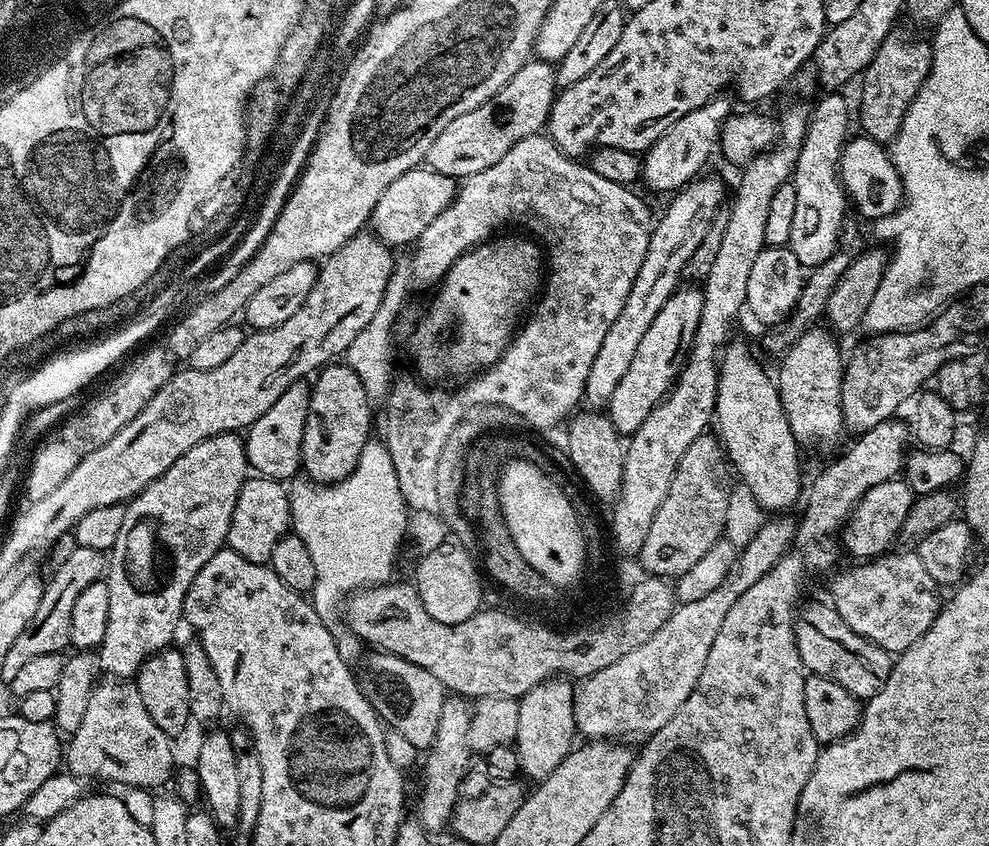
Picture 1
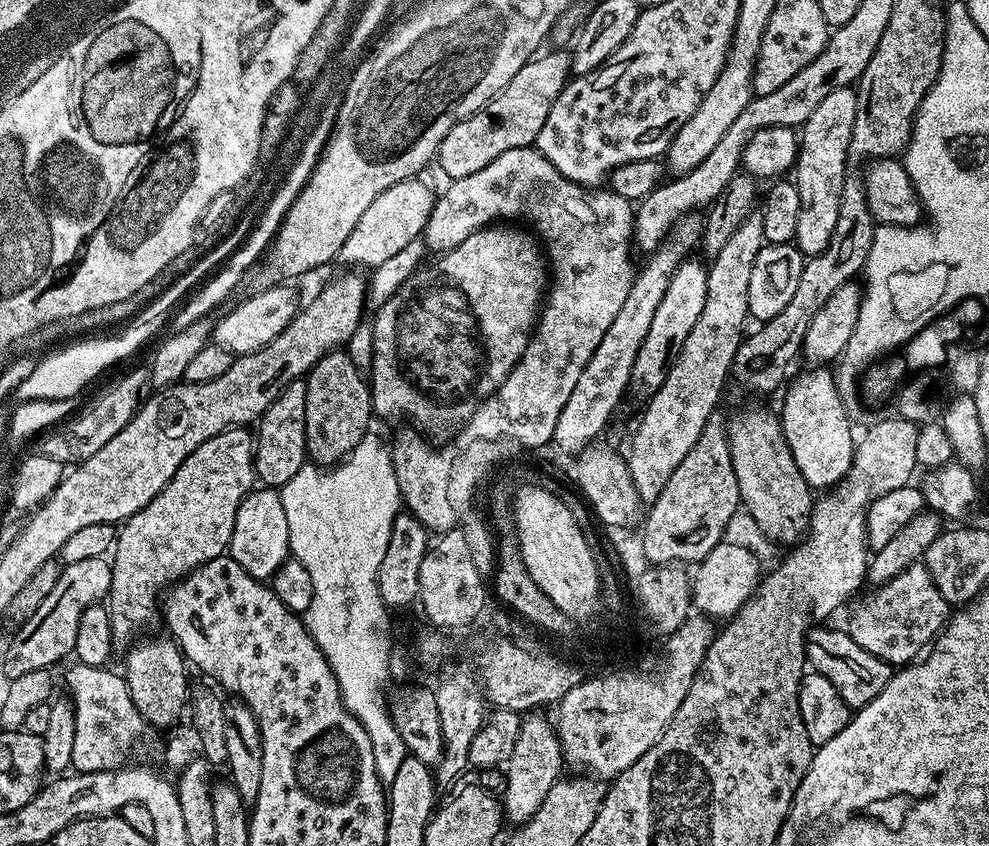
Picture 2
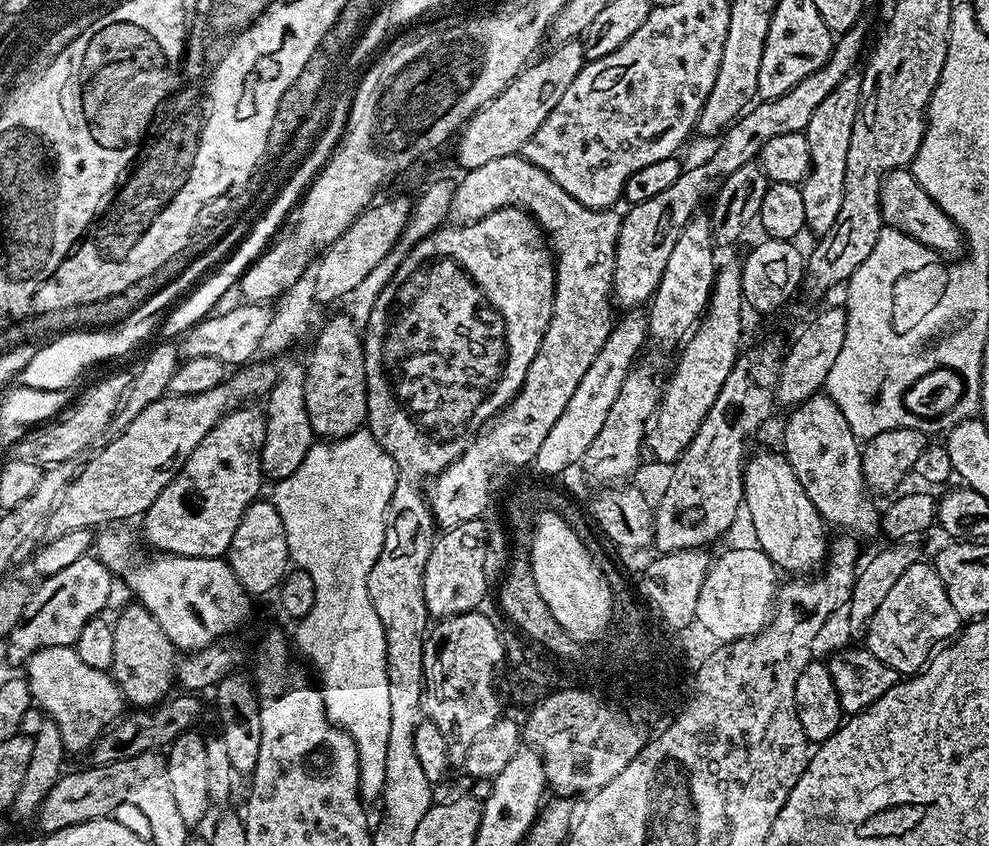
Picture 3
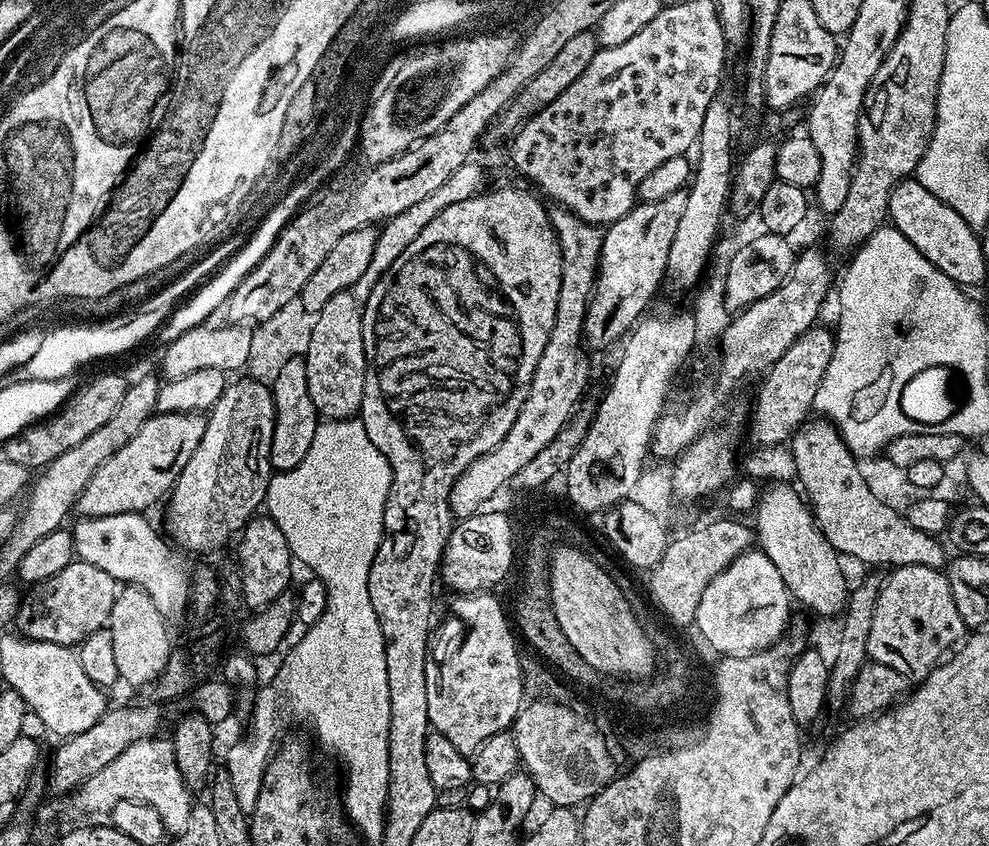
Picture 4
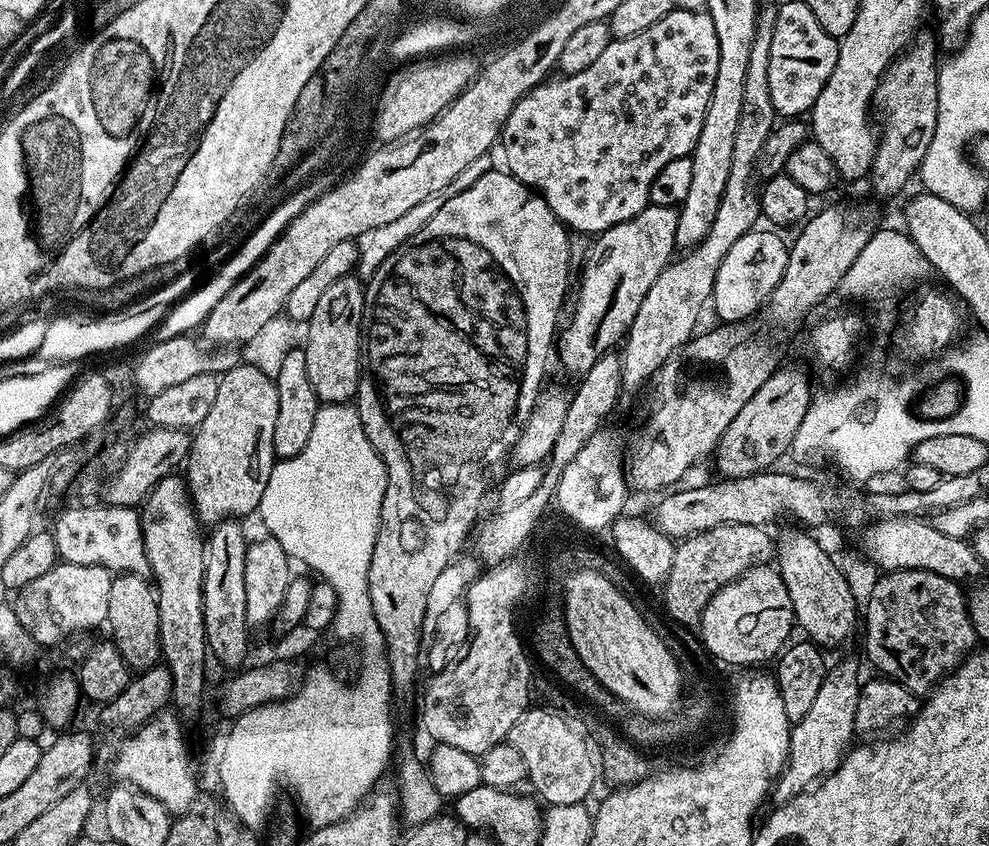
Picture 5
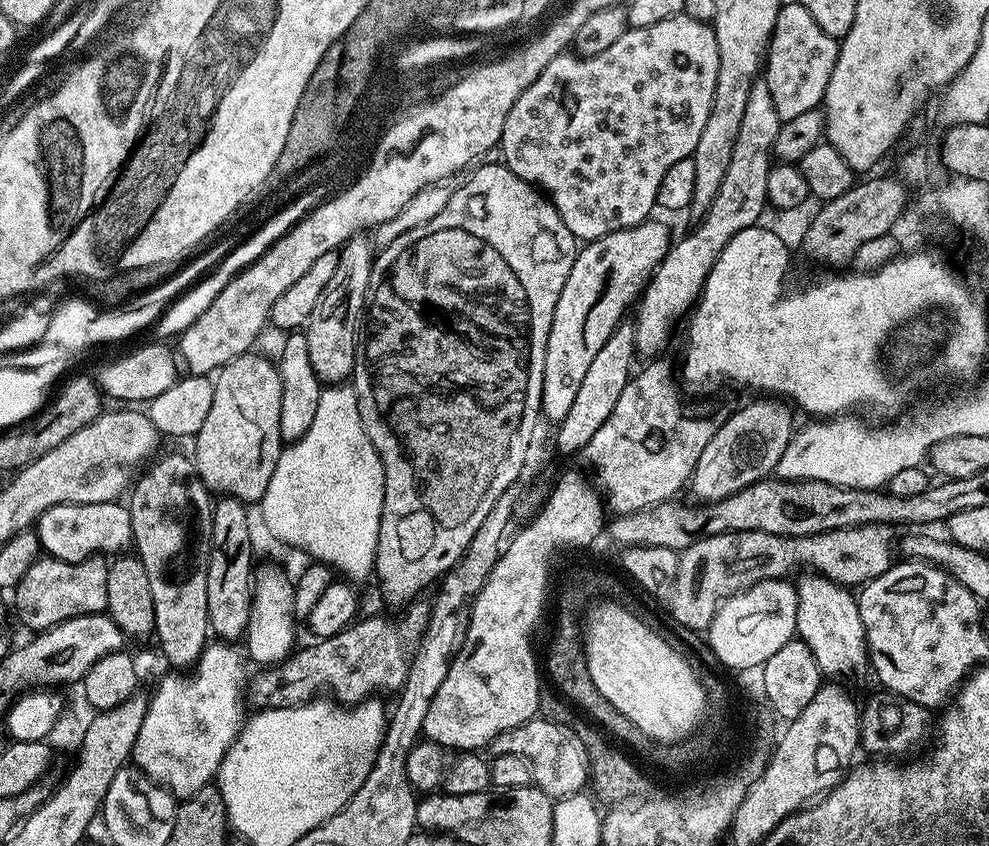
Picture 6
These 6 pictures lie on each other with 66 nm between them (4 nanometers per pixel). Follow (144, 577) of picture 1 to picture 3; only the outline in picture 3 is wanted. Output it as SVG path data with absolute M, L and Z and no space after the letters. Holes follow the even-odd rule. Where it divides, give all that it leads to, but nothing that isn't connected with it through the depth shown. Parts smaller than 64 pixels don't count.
M256 406L235 408L233 412L226 413L216 423L214 430L210 430L210 434L198 442L194 454L190 454L186 466L172 479L170 486L166 486L166 490L154 498L142 517L143 539L146 544L148 539L149 549L168 552L171 556L223 557L227 553L234 538L234 530L238 530L238 522L242 522L242 514L261 495L260 483L266 480L260 468L260 451L266 434L264 412L252 407Z

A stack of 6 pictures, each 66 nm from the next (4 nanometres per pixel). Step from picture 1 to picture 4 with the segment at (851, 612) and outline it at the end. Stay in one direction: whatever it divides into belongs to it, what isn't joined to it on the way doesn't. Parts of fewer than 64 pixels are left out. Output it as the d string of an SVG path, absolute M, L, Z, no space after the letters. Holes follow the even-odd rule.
M902 566L901 568L891 569L887 576L888 581L886 579L883 581L880 597L877 598L874 606L874 620L870 622L868 654L871 659L878 661L882 666L890 666L890 670L898 670L898 674L902 674L909 682L919 682L925 680L932 673L933 668L949 655L950 650L955 649L965 639L966 629L962 622L962 614L958 614L958 606L954 606L954 594L950 594L950 582L941 569L931 568L930 566Z

